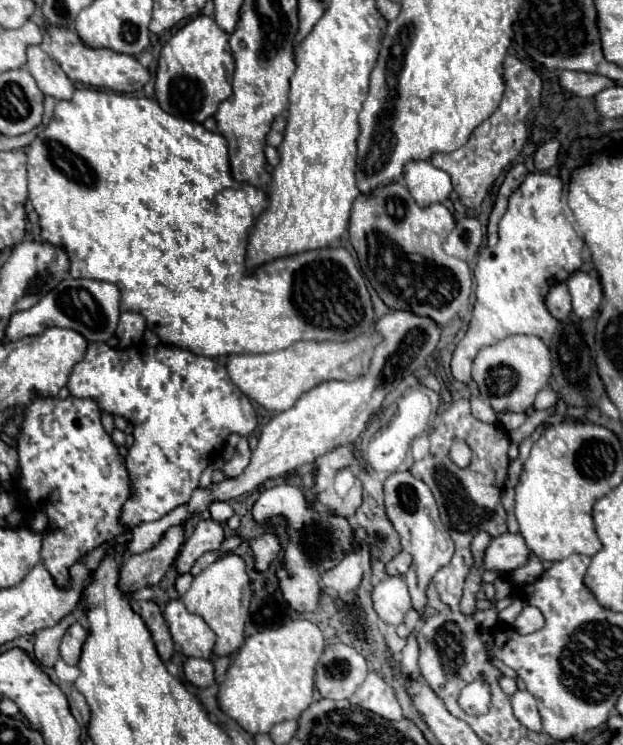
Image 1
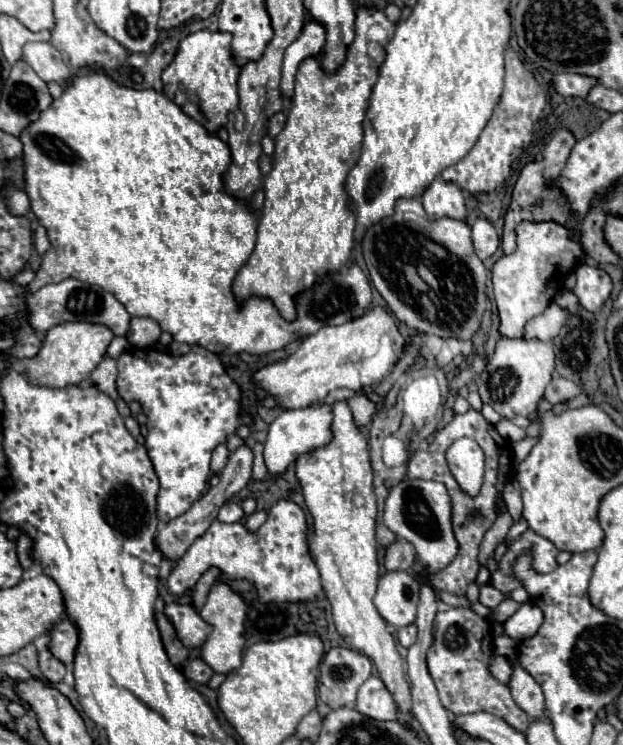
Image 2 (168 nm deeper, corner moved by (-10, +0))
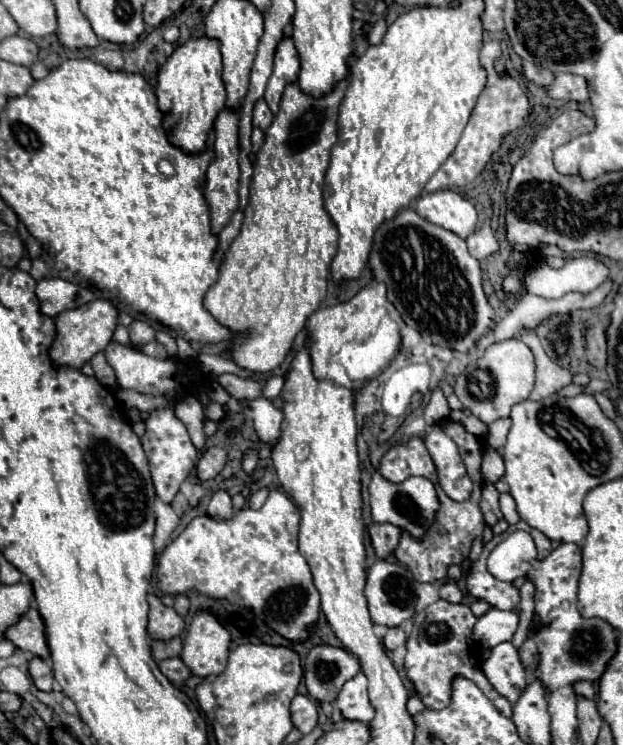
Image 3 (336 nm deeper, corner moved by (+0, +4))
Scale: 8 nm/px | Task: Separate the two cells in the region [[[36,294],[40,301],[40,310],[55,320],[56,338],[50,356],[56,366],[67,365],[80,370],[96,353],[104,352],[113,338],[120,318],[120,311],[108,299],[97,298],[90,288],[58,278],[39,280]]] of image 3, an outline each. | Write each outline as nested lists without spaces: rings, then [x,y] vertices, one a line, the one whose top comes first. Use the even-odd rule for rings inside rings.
[[[45,278],[37,282],[36,294],[40,301],[40,310],[51,318],[63,311],[81,307],[97,298],[90,288],[58,278]]]
[[[95,299],[67,311],[63,311],[54,318],[56,325],[56,338],[53,341],[50,356],[56,366],[67,365],[74,370],[90,362],[96,353],[104,352],[113,338],[115,328],[118,326],[120,311],[108,299]]]

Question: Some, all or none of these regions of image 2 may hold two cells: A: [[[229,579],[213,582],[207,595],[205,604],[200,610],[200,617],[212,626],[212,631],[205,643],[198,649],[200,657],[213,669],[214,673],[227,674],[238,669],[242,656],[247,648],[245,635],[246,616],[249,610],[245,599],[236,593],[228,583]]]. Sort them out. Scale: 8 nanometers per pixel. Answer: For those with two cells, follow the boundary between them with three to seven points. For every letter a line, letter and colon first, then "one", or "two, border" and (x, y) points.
A: one

